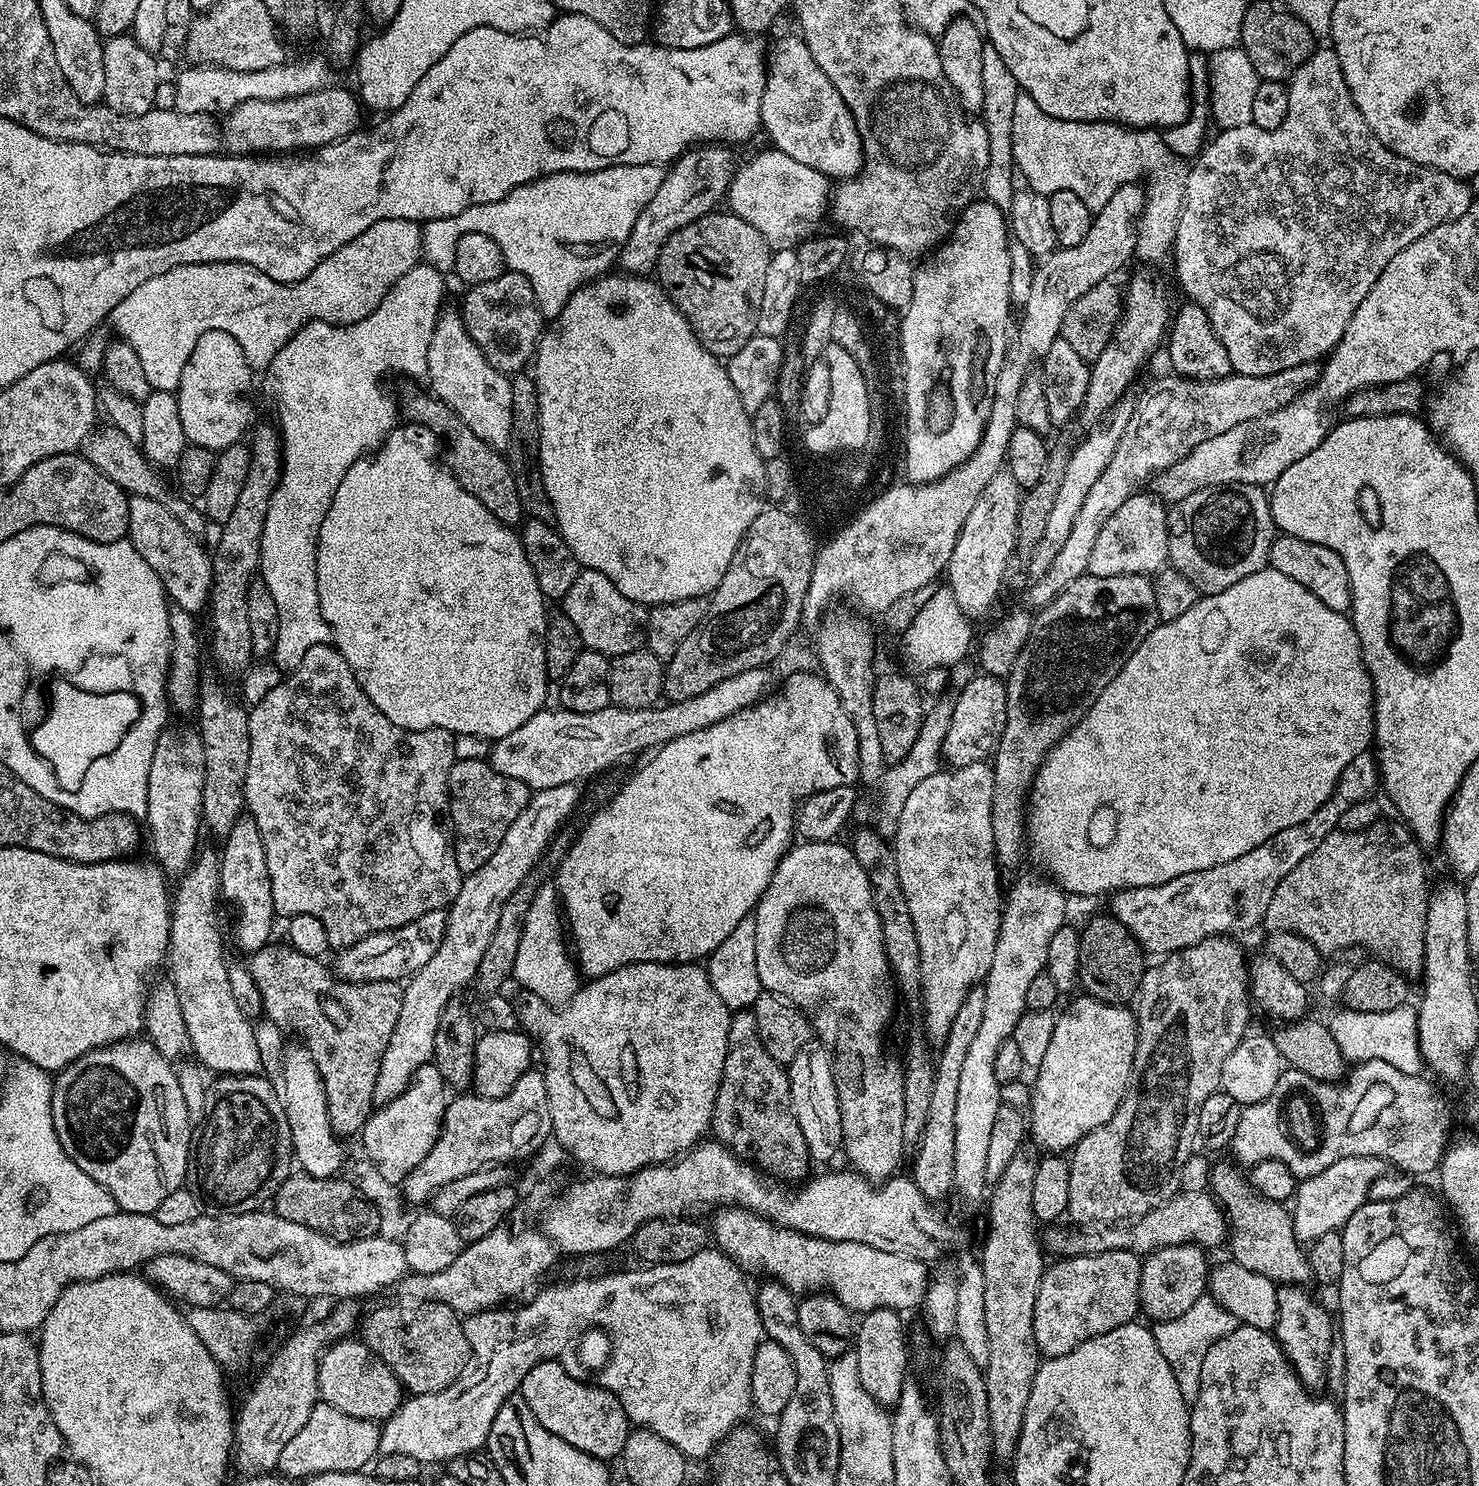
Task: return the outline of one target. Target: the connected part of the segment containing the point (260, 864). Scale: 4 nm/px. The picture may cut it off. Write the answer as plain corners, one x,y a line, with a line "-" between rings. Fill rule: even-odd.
241,814
238,822
234,822
234,830
223,837
224,852
219,853
220,858
220,891
223,899
229,900
236,907
236,944
245,954
251,954
257,949
265,947
272,936
272,920
276,911
272,905
272,891
270,890
270,874
266,870
266,850
262,848
262,834
258,834
258,826
252,817

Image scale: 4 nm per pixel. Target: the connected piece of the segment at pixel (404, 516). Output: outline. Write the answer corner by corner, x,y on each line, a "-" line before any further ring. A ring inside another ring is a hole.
400,430
393,431
383,445
371,453
370,459
362,458
358,462
354,462
354,466
350,466
350,470
346,470
346,478
342,478
342,482
338,484
338,490
330,502
330,510
326,512
326,518
320,527
320,539
316,541
316,573
318,574
320,609
324,615
324,621
332,627
334,646
342,654
342,658
346,658
350,670
354,670
354,678
358,678
358,686
362,686
366,698
370,698
370,702
374,702
374,706
378,706
378,710
382,714
386,714
386,718
390,722
394,722
394,726
402,726
406,730
441,728
460,738
463,738
463,736
481,736
482,739
488,740
487,742
495,742
502,739
506,734
514,734
514,730
518,730
518,726
522,726
530,718
534,718
534,714
545,707
544,699
548,696
550,681
546,670
544,635
546,634
550,612
549,609
544,609
546,598
538,586
538,578
534,578
534,570
530,566
530,558
526,558
526,550
522,546
519,535
509,525
503,524
496,518
490,510
486,510
486,506
482,506
482,502
478,502
478,498
474,498
474,494
467,492
458,483
456,477
444,467
443,463
436,461
435,464
414,441
407,440
400,433

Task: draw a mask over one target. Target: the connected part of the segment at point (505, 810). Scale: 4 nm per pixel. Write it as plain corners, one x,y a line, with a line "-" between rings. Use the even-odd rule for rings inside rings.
457,759
448,775
448,812
452,816
451,835
454,837
454,847
456,849
456,861
461,874
467,874
478,870
494,850
498,850
498,842
502,842
506,830
510,830
510,822
522,814
530,795
530,789
518,778
506,778
506,774
498,774
487,759
484,760
464,760

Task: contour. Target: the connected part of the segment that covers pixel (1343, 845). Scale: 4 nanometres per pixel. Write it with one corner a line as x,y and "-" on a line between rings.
1381,818
1357,832
1337,830
1330,833
1318,847
1310,854
1306,854
1306,858
1302,858
1302,862
1298,862
1298,866
1294,866
1294,870
1290,870
1290,874
1286,874
1286,878
1282,878
1282,882
1278,882
1278,890
1274,890
1274,898
1270,898
1270,906
1266,906
1266,914
1262,921
1263,927
1268,932
1293,932
1314,942
1314,946
1324,958
1342,951
1343,948
1352,948
1355,944
1360,948
1369,948
1372,951
1369,953
1372,954
1384,954
1380,952
1392,952
1395,948
1400,948
1400,952
1392,952
1386,956
1387,963
1409,978
1419,977
1424,971
1424,931
1426,930
1426,914
1430,901
1430,887
1428,888
1428,876
1424,873
1424,856
1420,853
1421,845
1403,823
1395,823
1391,824
1387,818

